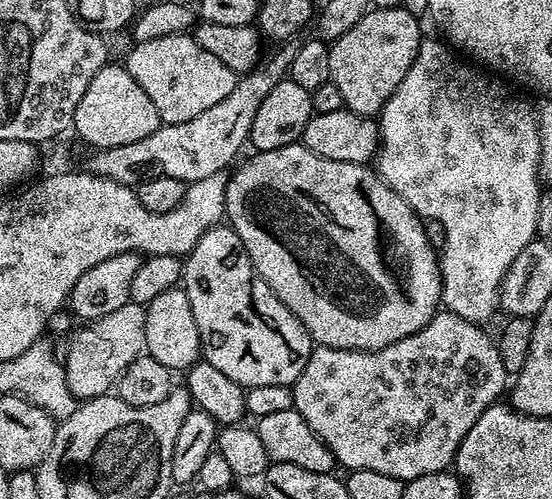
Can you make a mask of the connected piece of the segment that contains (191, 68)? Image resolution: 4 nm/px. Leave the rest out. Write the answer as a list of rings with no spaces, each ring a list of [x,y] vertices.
[[[190,34],[157,37],[135,43],[132,48],[125,60],[126,69],[133,81],[145,89],[149,101],[157,105],[157,113],[163,123],[193,121],[193,117],[224,100],[237,80],[236,71],[229,69],[225,61],[213,57],[213,53],[201,49]]]

